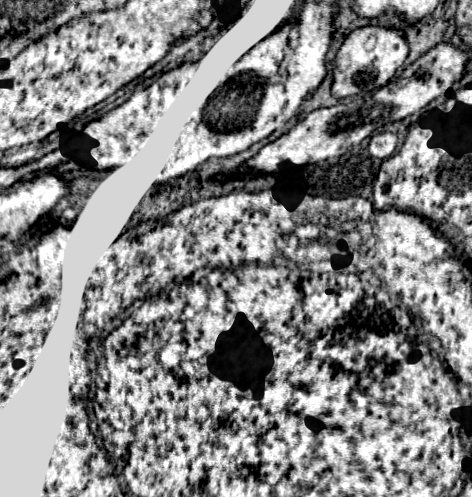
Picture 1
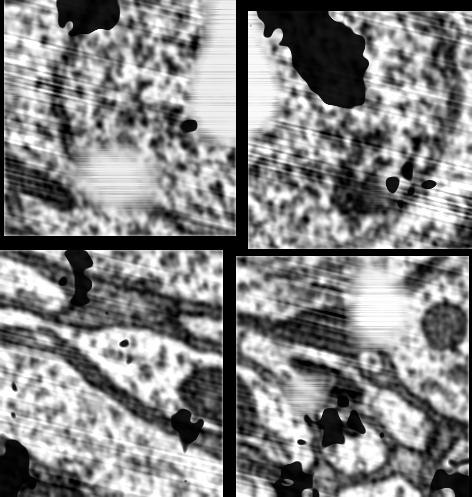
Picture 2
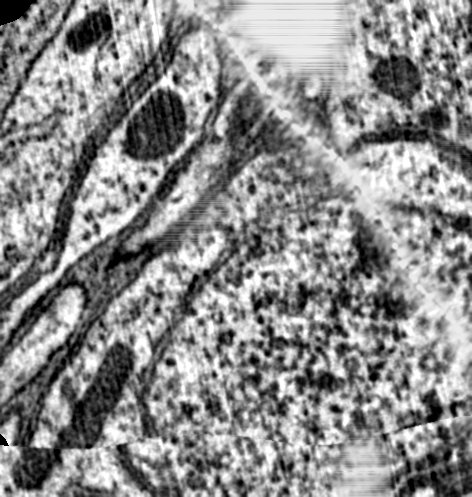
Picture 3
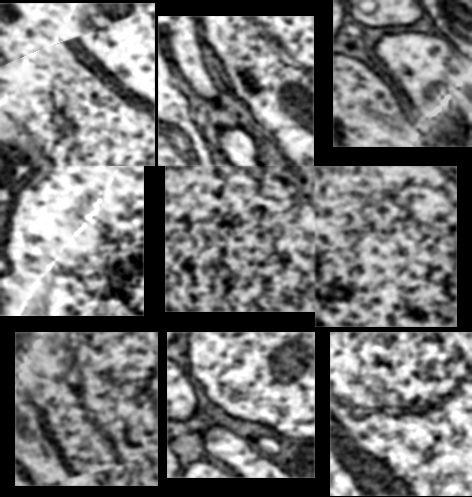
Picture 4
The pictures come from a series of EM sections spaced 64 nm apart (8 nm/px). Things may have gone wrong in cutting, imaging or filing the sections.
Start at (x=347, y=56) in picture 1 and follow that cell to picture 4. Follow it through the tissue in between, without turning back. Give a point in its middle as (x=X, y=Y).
(x=394, y=6)

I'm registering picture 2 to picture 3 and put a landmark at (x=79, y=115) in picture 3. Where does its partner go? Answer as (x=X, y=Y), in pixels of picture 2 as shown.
(x=149, y=446)

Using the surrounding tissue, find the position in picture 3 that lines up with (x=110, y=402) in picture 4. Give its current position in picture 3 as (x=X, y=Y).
(x=254, y=250)

